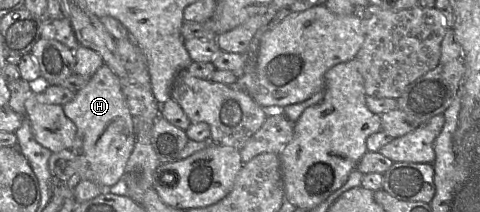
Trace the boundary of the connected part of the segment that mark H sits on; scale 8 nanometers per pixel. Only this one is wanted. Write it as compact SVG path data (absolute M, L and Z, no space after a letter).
M105 63L90 78L74 99L63 105L65 115L77 127L72 151L80 159L78 179L100 185L105 191L123 178L127 161L135 145L134 116L122 93L121 79Z

